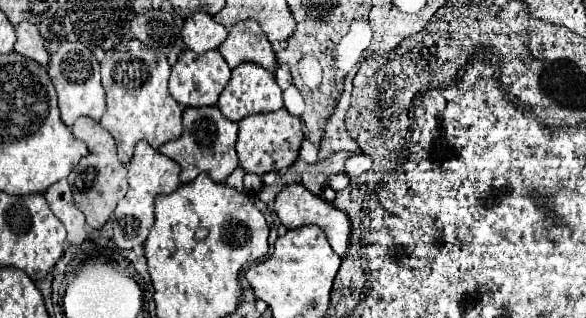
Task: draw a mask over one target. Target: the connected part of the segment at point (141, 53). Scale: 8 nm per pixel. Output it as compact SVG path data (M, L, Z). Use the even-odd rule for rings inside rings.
M129 40L105 54L105 60L101 62L101 76L107 94L107 112L101 118L101 126L115 138L119 160L123 164L131 160L137 142L145 140L153 148L159 148L183 134L183 110L177 102L173 102L167 90L169 72L171 68L165 54L145 48L139 40Z

